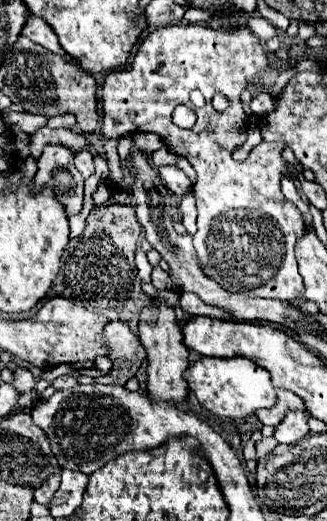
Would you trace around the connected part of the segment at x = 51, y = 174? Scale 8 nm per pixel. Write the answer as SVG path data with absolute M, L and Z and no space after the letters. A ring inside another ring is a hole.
M46 145L38 159L38 173L34 175L36 191L44 185L50 185L60 203L66 205L68 215L74 215L82 209L84 197L84 179L74 167L74 151L62 145Z

